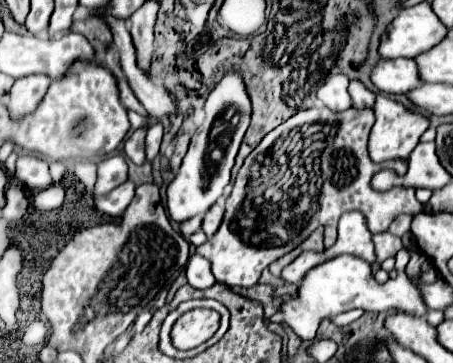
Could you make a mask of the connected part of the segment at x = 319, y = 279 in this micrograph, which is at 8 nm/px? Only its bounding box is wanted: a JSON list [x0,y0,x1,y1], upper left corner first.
[273,249,427,341]

